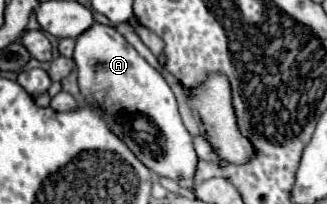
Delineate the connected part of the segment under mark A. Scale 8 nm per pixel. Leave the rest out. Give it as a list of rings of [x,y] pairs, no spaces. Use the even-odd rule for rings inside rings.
[[[95,23],[89,31],[77,37],[73,61],[77,67],[77,83],[81,89],[83,103],[97,109],[103,115],[109,129],[125,141],[125,145],[137,155],[137,159],[141,159],[141,163],[145,163],[145,167],[149,167],[153,175],[167,177],[173,181],[195,177],[199,159],[193,147],[193,135],[185,129],[181,121],[177,99],[171,87],[163,79],[163,75],[147,63],[147,59],[143,59],[113,27]],[[121,113],[147,115],[159,127],[159,147],[163,151],[159,159],[155,159],[149,151],[141,151],[141,147],[129,137],[129,133],[125,133],[123,125],[119,125]]]

